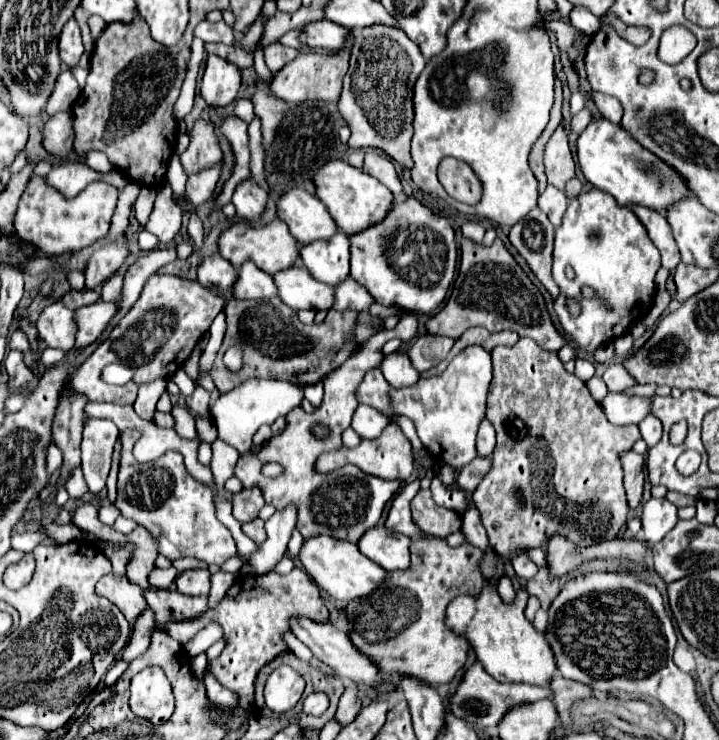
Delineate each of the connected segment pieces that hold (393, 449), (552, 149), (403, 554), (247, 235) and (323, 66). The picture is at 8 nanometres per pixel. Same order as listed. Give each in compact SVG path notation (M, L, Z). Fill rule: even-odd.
M389 423L377 439L371 439L371 441L363 439L355 449L343 446L341 449L323 453L319 457L319 463L317 463L317 472L327 475L346 464L357 465L361 471L365 471L369 475L375 475L375 477L381 477L381 479L399 479L399 481L405 481L415 469L411 443L403 435L401 427L395 425L395 423Z
M565 123L553 133L545 147L545 173L551 185L565 189L565 183L575 177L575 161L569 147L569 131Z
M383 525L373 527L363 535L359 541L359 551L367 555L371 561L379 563L387 571L405 571L411 567L411 553L409 553L411 539L399 533L389 533Z
M277 219L265 227L251 227L249 223L245 221L239 221L235 223L233 227L229 227L227 231L223 231L221 239L219 239L219 249L221 249L221 255L231 261L235 267L241 267L245 261L253 261L259 269L275 275L283 269L289 269L297 263L299 259L299 245L297 245L297 239L291 237L287 225Z
M347 43L347 51L339 51L337 55L317 55L317 53L299 53L291 63L283 67L283 71L273 73L273 79L269 83L269 91L287 101L287 103L303 103L303 101L339 101L341 87L343 87L343 77L347 73L347 61L349 61L349 49L351 45Z

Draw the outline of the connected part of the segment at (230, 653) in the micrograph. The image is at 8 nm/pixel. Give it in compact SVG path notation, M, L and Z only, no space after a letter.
M297 565L289 575L279 575L279 573L239 575L225 593L225 597L221 599L221 603L215 609L207 609L201 617L157 623L155 613L147 609L133 625L131 643L123 649L123 661L131 663L135 657L147 651L153 629L161 629L181 645L187 645L187 641L191 641L205 625L215 621L223 627L223 639L227 641L227 645L219 657L214 660L208 659L205 675L208 670L211 671L223 687L239 695L239 705L251 711L251 705L255 703L255 677L263 665L275 661L283 651L287 651L287 643L283 641L283 635L291 633L289 621L293 617L307 617L317 623L329 621L329 611L321 601L319 589L313 583L313 579L303 571L301 565Z

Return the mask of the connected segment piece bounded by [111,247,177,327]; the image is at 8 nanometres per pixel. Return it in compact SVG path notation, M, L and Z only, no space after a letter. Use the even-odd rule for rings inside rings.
M169 247L169 249L153 249L149 251L149 255L139 257L125 273L125 285L123 285L123 295L117 301L119 303L119 315L115 315L115 319L111 321L111 327L127 313L127 309L131 309L131 303L135 303L141 295L143 285L147 283L147 279L159 271L159 267L171 263L177 259L177 249Z

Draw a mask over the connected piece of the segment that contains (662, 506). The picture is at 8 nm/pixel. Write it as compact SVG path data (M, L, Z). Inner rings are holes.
M651 497L643 505L641 523L643 523L643 533L647 543L653 545L661 541L677 525L677 507L667 499Z

